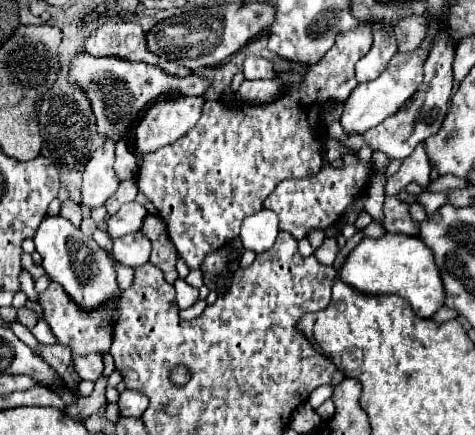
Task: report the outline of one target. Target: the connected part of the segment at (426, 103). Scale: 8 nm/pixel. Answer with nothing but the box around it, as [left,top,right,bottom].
[329,34,453,160]

